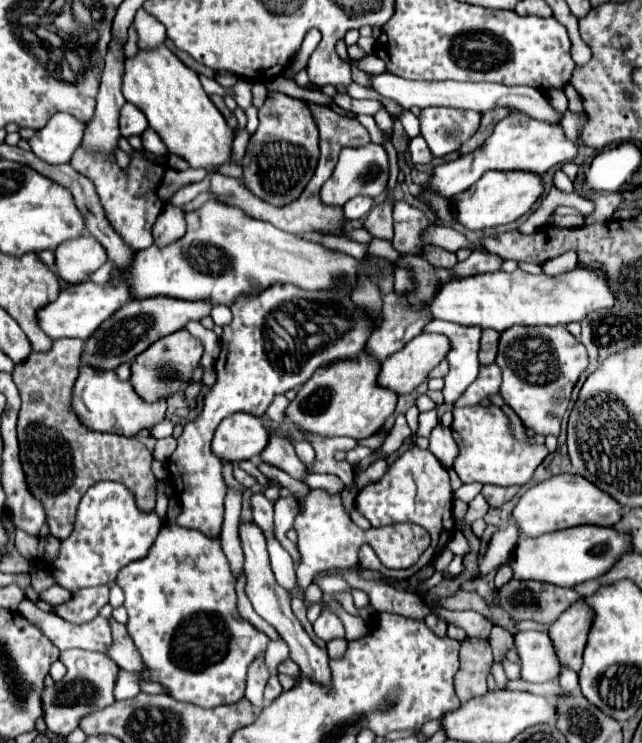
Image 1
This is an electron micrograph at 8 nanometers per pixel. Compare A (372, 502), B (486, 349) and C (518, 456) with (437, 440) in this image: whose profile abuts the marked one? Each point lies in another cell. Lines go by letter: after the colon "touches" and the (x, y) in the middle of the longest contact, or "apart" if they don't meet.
A: touches (437, 459)
B: apart
C: touches (456, 445)

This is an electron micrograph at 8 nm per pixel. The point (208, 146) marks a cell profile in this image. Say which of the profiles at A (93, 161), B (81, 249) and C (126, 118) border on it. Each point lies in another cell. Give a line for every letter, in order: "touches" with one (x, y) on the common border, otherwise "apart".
A: touches (200, 168)
B: apart
C: touches (141, 112)

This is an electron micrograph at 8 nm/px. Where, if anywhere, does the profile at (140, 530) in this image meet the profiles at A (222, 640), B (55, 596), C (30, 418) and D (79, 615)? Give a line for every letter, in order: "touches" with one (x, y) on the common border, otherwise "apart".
A: touches (142, 556)
B: touches (64, 587)
C: touches (92, 486)
D: touches (92, 586)

